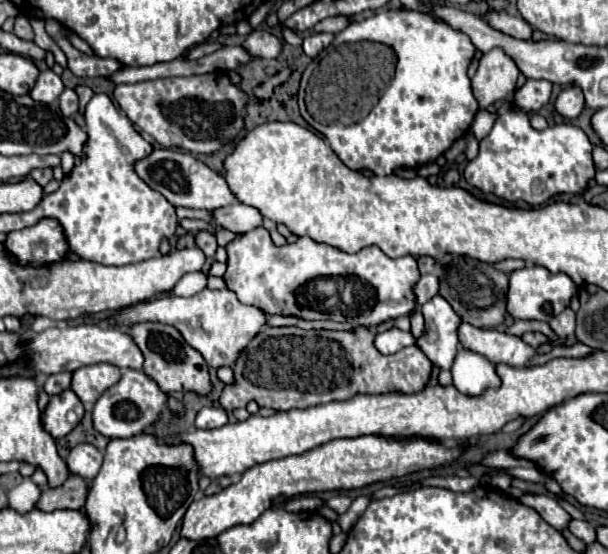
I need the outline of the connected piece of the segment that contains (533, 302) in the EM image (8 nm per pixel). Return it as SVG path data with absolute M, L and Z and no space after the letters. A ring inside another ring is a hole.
M541 265L523 267L509 275L509 293L507 293L507 309L509 315L515 319L537 319L537 321L551 321L559 315L565 307L569 307L573 295L577 293L577 285L565 273L551 273Z

